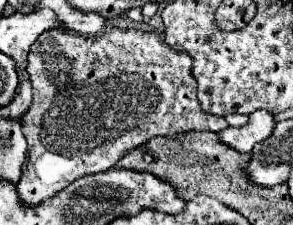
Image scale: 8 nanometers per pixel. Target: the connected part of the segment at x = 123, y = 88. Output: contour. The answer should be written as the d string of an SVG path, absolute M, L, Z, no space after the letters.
M110 27L98 39L86 39L70 31L44 31L30 47L26 67L32 81L34 101L26 119L22 119L22 133L28 143L22 177L18 181L22 201L42 203L82 175L112 169L126 153L154 137L188 131L218 133L226 129L228 123L224 117L200 111L190 67L190 55L170 51L170 47L166 47L166 43L154 33Z

